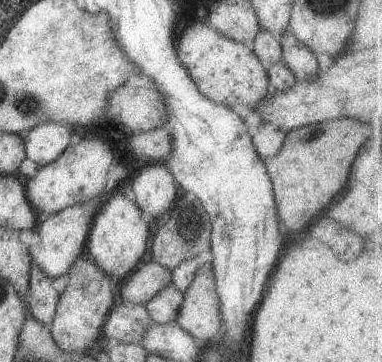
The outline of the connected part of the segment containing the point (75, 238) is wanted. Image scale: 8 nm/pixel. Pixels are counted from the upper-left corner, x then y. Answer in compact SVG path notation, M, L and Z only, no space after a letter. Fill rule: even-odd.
M108 195L96 197L82 205L72 205L58 213L47 217L46 221L38 222L37 231L39 233L39 241L32 247L29 247L30 257L34 265L38 265L48 277L56 279L61 275L66 276L70 269L74 267L76 259L86 252L86 245L94 216L106 200Z

